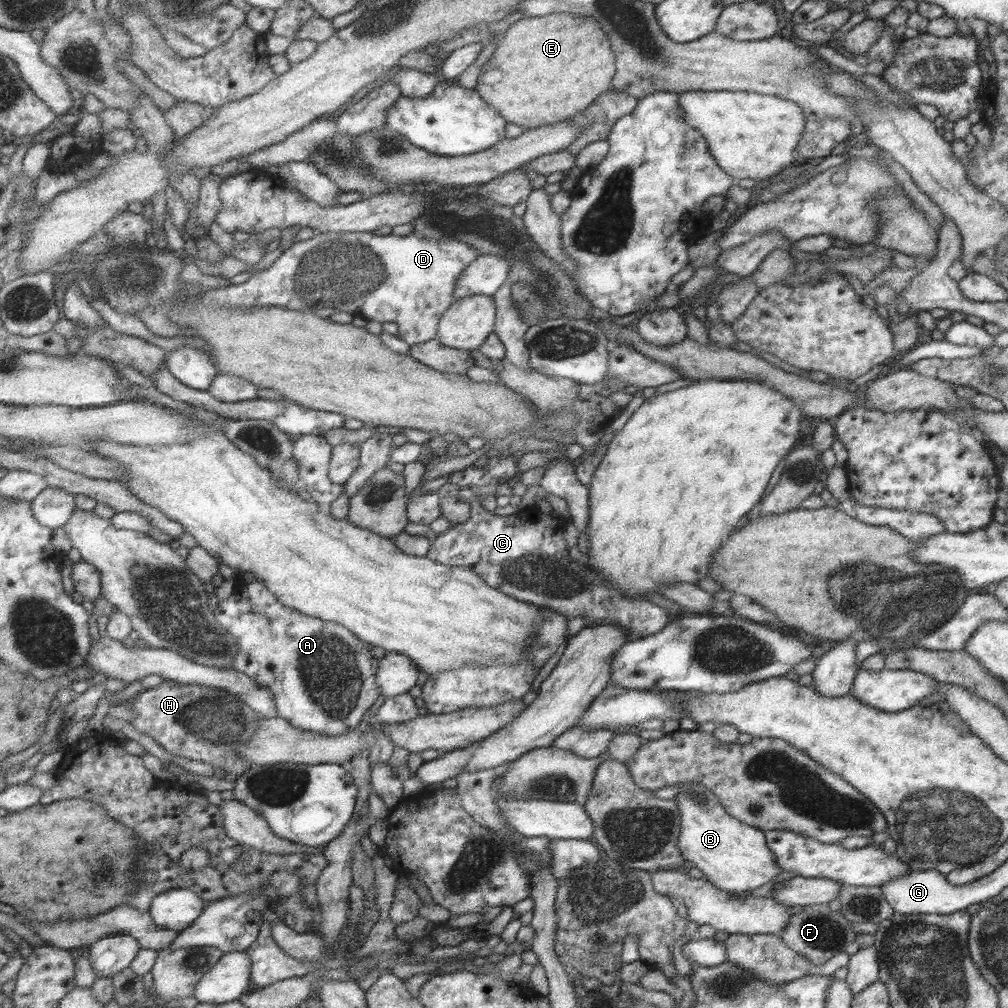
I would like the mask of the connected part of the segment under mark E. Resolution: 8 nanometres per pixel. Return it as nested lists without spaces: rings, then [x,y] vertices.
[[[550,12],[543,16],[518,19],[503,33],[490,59],[481,67],[475,90],[493,110],[501,113],[506,123],[525,129],[555,125],[573,119],[612,87],[615,74],[615,55],[608,36],[597,19],[568,12]]]

